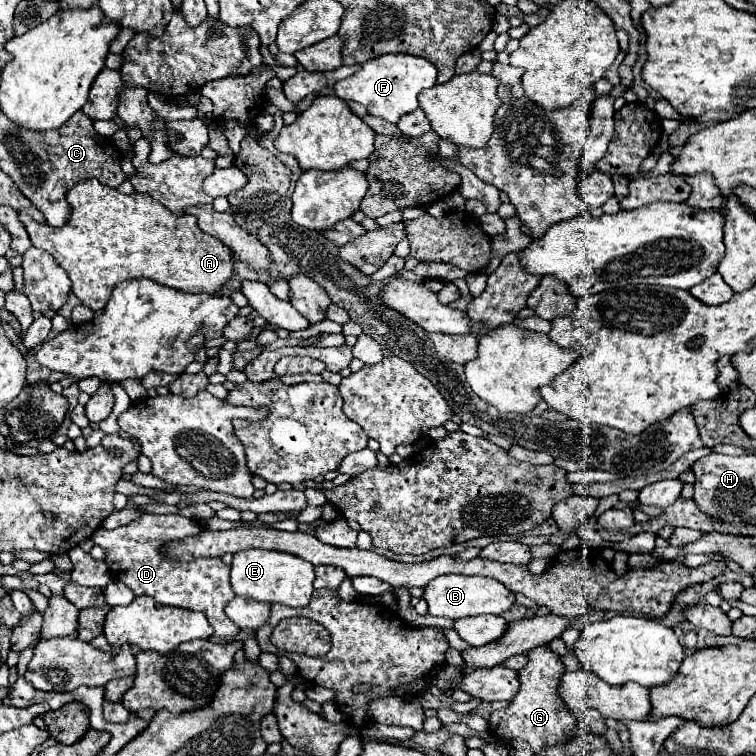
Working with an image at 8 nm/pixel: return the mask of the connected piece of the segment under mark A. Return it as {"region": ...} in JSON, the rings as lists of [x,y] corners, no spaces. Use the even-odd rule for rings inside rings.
{"region":[[[84,180],[76,184],[68,192],[68,204],[72,206],[72,218],[62,228],[52,228],[48,224],[38,224],[28,214],[20,214],[20,220],[26,226],[26,232],[32,240],[32,244],[40,250],[46,250],[54,256],[54,260],[68,272],[72,280],[72,292],[80,298],[84,306],[98,312],[102,310],[114,286],[118,282],[130,280],[130,278],[152,278],[164,286],[182,290],[182,292],[206,292],[206,294],[220,294],[220,288],[226,286],[236,268],[232,262],[232,250],[222,244],[218,238],[202,232],[196,224],[196,218],[190,214],[172,214],[168,208],[164,208],[160,202],[150,198],[148,194],[120,194],[116,188],[104,186],[98,180]]]}

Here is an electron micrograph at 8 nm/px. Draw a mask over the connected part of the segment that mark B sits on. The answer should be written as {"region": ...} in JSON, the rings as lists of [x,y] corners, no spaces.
{"region":[[[440,576],[434,578],[424,588],[424,598],[428,602],[428,612],[432,616],[444,616],[450,620],[460,620],[478,614],[502,614],[514,604],[514,594],[498,580],[486,576]]]}

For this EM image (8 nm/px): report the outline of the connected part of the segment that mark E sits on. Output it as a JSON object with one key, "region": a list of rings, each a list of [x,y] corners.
{"region":[[[244,550],[244,552],[236,552],[232,560],[230,584],[234,594],[242,598],[304,608],[308,606],[310,596],[314,592],[312,582],[314,582],[314,566],[308,560],[302,560],[294,554],[270,552],[270,550]]]}

